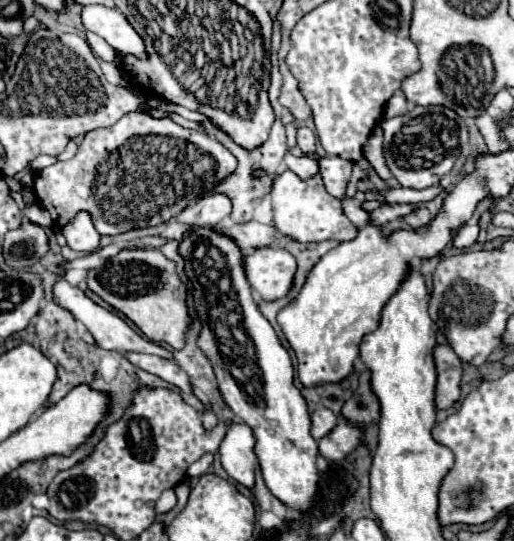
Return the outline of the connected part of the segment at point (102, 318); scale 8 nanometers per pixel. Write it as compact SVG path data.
M60 277L60 279L52 285L52 293L54 293L56 303L58 303L62 309L70 311L76 321L80 321L80 323L86 325L86 329L92 333L92 337L94 337L94 341L96 341L98 347L102 347L102 349L114 349L114 351L118 351L118 353L142 351L142 353L152 353L152 355L160 355L160 357L172 357L166 349L162 349L160 345L156 345L156 343L148 341L146 337L142 337L142 335L140 335L134 327L130 327L128 321L124 321L120 315L116 315L116 313L100 307L98 303L94 303L80 287L70 285L64 277Z

